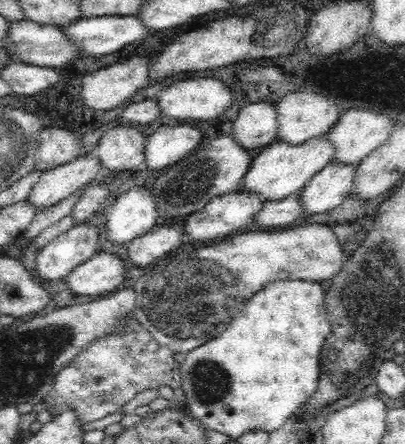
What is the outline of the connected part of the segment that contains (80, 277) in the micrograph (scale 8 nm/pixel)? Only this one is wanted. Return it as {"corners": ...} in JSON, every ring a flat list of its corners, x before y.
{"corners":[[103,250,77,266,63,280,74,294,96,296,116,290,124,280,123,260]]}

